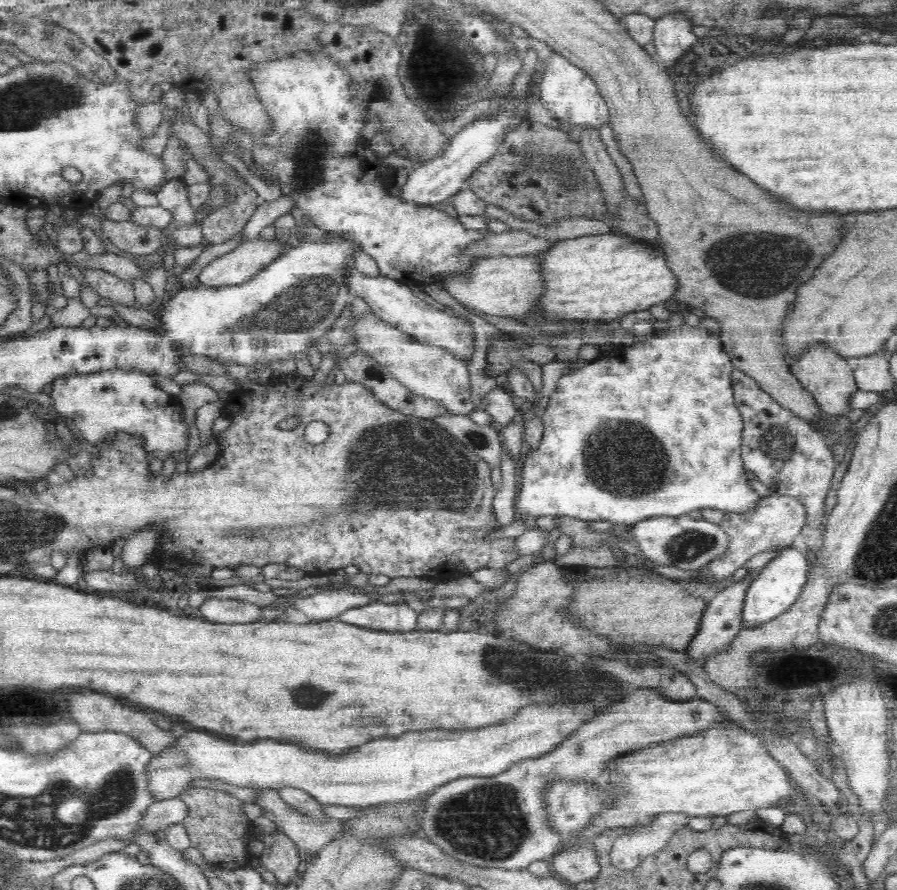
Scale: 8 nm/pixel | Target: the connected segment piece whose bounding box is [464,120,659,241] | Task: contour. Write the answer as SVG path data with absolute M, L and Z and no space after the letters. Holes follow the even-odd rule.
M522 120L513 129L508 129L502 136L502 142L498 144L496 152L480 163L480 166L470 172L470 176L464 180L464 190L475 194L478 200L482 200L484 205L496 206L522 223L539 226L539 228L554 228L561 221L572 221L574 219L588 219L598 221L612 232L632 233L638 239L653 241L659 236L658 222L649 216L648 208L642 198L632 196L626 191L624 185L624 174L622 174L622 189L619 192L619 200L616 206L609 206L604 193L603 182L597 177L597 172L590 166L585 154L583 145L579 144L574 135L560 128L550 128L537 122L530 123ZM538 161L540 166L535 166Z

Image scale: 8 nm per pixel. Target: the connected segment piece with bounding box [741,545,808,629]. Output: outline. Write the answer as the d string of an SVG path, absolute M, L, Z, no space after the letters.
M802 546L784 549L776 558L765 565L764 570L748 588L741 612L743 629L762 627L770 620L786 612L800 596L803 584L806 582L807 560Z

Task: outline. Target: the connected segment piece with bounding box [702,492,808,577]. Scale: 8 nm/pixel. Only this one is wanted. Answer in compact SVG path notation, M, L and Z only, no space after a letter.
M777 492L768 497L762 497L760 506L756 510L752 510L750 514L746 514L746 516L730 514L728 512L725 514L721 525L730 535L730 550L728 550L726 558L722 556L720 560L714 560L712 564L708 564L708 566L702 569L706 573L716 575L716 577L733 574L735 570L744 566L744 563L754 554L778 547L785 547L798 541L806 518L808 518L806 506L798 498L782 495Z

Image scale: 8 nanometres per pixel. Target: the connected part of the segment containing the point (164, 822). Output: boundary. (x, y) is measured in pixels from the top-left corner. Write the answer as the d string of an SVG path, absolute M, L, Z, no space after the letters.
M179 796L158 799L150 804L148 812L140 820L140 825L148 831L158 831L164 827L181 823L188 816L190 805Z

